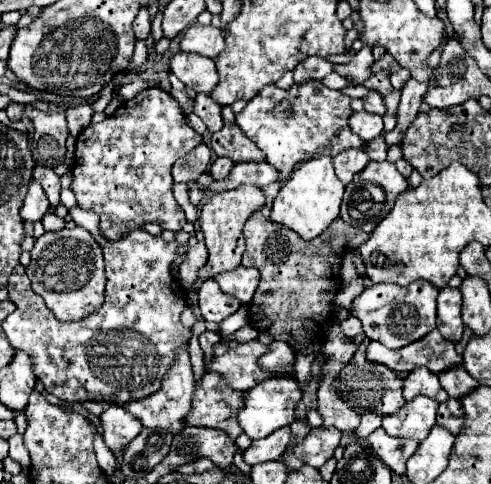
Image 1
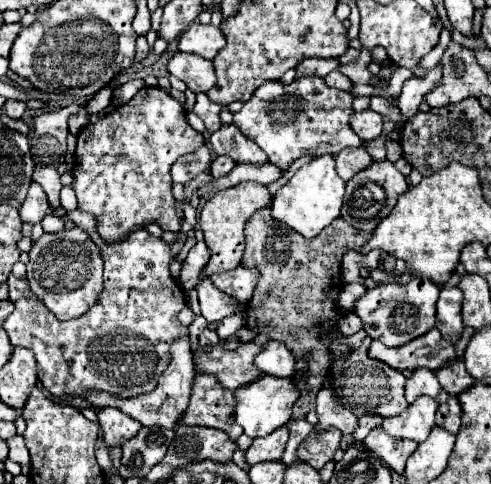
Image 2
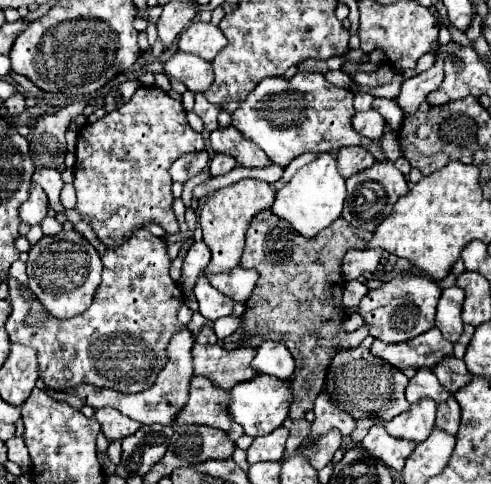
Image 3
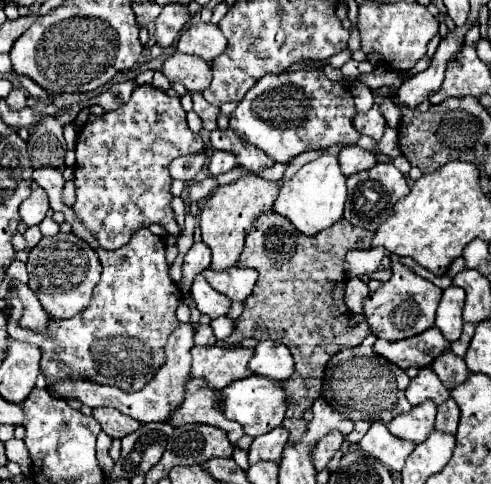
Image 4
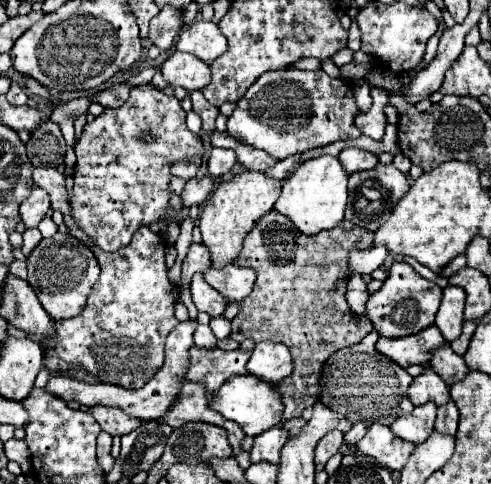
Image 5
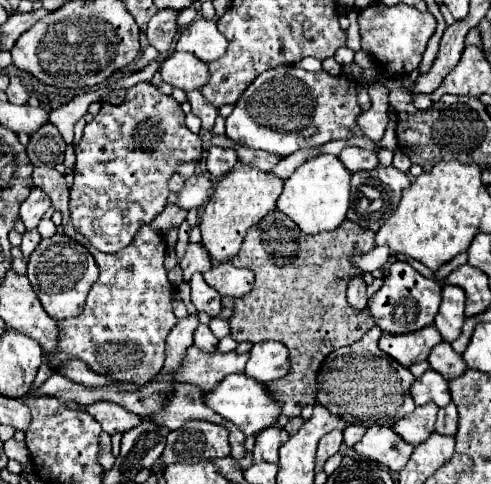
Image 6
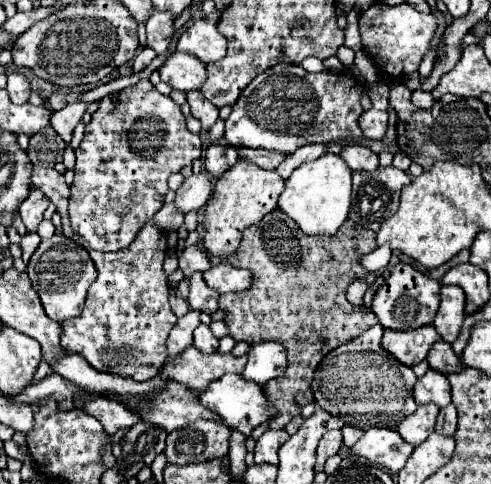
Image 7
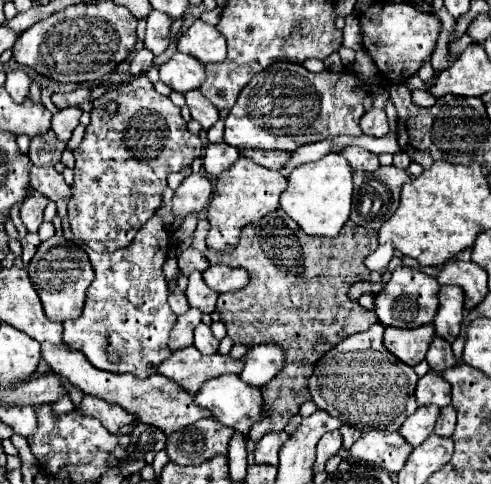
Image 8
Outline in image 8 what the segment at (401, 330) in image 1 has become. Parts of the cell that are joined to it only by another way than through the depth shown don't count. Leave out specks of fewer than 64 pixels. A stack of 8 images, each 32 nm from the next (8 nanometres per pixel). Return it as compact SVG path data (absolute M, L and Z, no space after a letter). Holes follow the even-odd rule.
M402 264L392 272L382 292L374 298L376 316L384 326L396 326L396 328L418 328L430 324L438 310L438 290L440 284L436 282L436 278L424 274L418 268Z

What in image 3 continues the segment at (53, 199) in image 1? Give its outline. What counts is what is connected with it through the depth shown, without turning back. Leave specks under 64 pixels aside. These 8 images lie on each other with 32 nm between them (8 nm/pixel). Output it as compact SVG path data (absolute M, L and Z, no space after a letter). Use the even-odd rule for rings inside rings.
M36 168L32 180L38 182L44 188L49 204L62 204L60 194L64 182L62 182L61 173L58 170L54 170L54 168Z

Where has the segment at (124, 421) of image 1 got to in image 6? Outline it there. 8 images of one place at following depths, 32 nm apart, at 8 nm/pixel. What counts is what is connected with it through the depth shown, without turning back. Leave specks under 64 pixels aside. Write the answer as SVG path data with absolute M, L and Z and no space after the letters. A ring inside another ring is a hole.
M106 400L88 404L86 412L92 414L102 424L102 430L108 432L110 436L116 434L116 432L126 432L126 430L130 430L130 428L134 428L136 424L142 422L140 416L126 412L120 404L106 402Z

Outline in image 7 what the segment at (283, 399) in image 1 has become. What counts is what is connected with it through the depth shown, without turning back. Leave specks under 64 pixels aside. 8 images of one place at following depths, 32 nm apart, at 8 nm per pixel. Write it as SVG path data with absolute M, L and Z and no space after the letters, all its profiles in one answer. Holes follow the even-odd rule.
M224 374L222 378L214 380L208 384L208 388L204 392L200 392L198 396L200 404L204 404L208 410L212 410L214 414L220 416L220 420L230 426L240 430L244 436L250 436L250 432L272 418L272 408L268 408L268 402L264 400L262 394L262 386L258 384L248 384L240 374Z

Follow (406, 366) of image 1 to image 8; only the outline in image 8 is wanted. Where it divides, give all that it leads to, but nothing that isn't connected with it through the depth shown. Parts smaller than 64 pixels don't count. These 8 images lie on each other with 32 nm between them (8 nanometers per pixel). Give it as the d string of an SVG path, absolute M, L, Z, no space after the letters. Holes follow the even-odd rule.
M424 324L420 328L386 328L384 346L406 364L420 364L426 356L430 340L434 336L434 326Z

